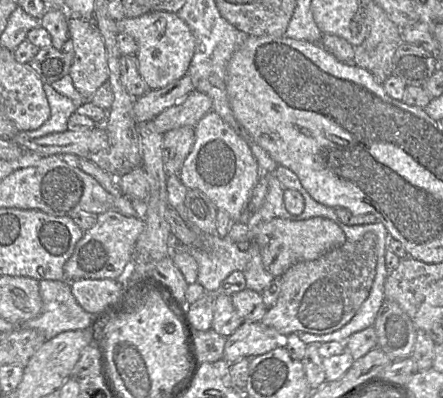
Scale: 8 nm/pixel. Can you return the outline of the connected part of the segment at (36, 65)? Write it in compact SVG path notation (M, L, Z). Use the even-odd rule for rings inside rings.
M53 46L40 49L29 65L47 84L52 84L67 75L71 66L65 62L62 52Z

